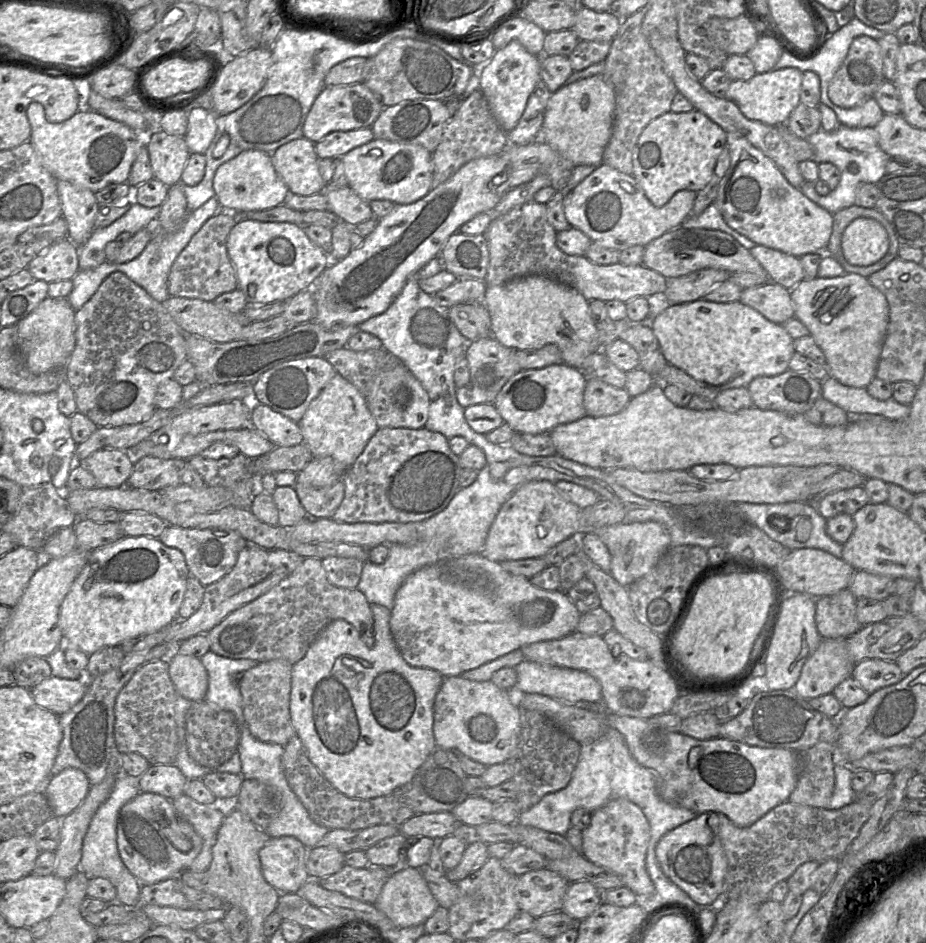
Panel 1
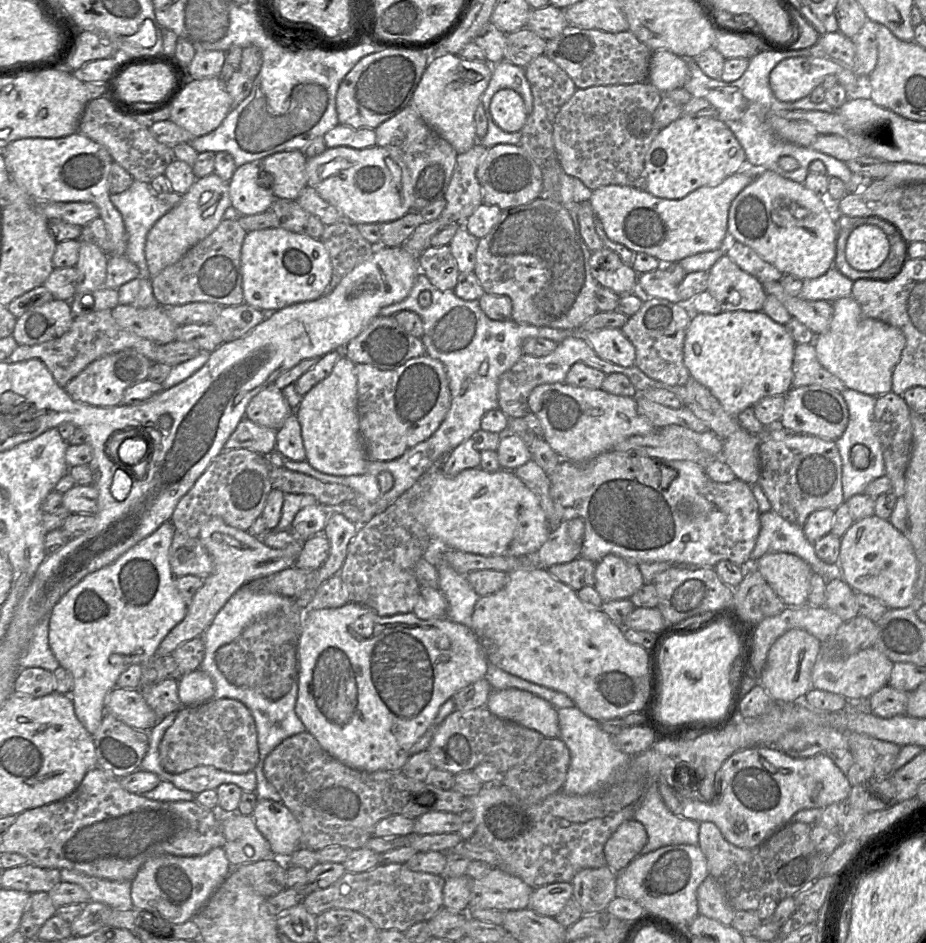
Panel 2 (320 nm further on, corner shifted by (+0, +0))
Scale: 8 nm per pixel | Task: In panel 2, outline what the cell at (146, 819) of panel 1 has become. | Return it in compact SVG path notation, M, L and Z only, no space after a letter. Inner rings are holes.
M213 848L201 856L185 857L162 854L148 859L131 881L134 908L147 911L171 924L191 920L231 872L223 848Z

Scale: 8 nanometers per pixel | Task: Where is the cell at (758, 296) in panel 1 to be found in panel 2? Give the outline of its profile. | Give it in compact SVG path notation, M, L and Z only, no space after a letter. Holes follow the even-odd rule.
M726 255L708 271L707 291L719 303L722 312L762 311L766 300L762 283Z

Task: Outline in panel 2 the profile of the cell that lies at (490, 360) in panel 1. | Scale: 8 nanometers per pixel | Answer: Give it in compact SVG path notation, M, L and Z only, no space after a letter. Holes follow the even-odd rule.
M574 334L558 343L557 348L546 356L532 356L524 354L508 371L503 373L498 381L498 408L510 418L524 418L529 413L528 398L531 391L542 384L563 383L568 371L575 363L584 363L591 368L602 371L606 375L613 373L624 374L635 387L637 392L649 389L664 389L674 393L685 405L686 390L683 386L670 386L660 381L649 378L635 365L623 367L600 358L592 349L590 344L579 334Z

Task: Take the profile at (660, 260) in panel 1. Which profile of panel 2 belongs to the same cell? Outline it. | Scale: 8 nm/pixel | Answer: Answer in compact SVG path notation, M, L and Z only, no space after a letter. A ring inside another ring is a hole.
M765 282L762 284L767 295L775 296L787 309L792 318L809 328L814 334L826 333L833 317L833 306L829 301L809 301L799 296L790 296L780 282Z

